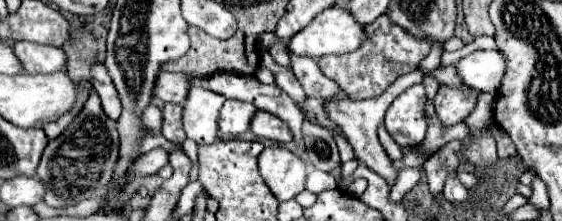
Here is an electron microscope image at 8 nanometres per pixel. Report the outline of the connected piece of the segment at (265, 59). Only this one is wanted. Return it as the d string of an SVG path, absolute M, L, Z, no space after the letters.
M263 51L260 55L260 64L266 66L275 75L275 83L281 89L285 90L293 100L297 102L303 102L307 96L305 92L301 90L301 84L297 82L297 79L290 68L282 67L277 64L268 51Z

